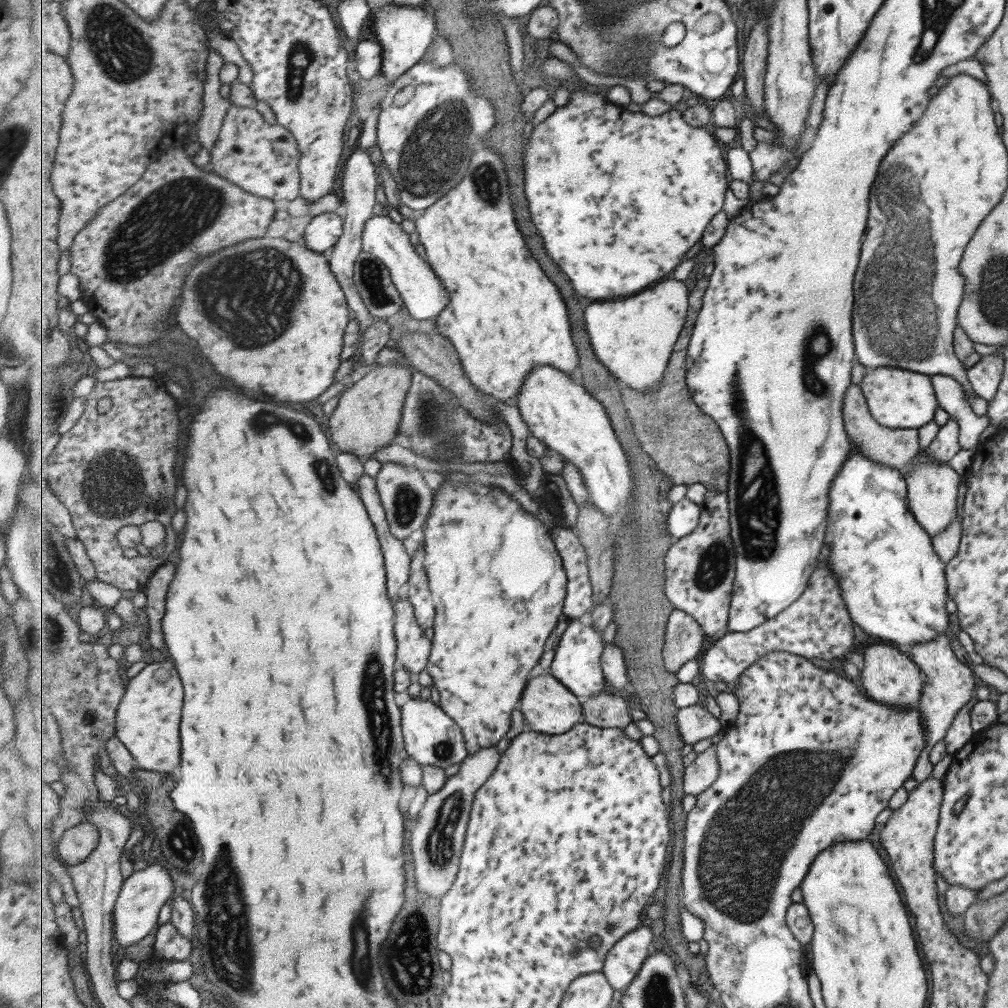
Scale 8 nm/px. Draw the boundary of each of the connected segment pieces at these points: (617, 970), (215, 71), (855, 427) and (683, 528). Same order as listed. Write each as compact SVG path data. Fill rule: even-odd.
M643 925L626 934L610 950L602 972L616 992L625 992L631 982L638 977L645 961L653 953L653 940L655 938L651 927Z
M217 50L210 51L208 62L208 77L206 78L205 109L203 118L198 122L198 136L202 146L207 150L213 150L217 139L225 122L225 116L231 108L232 102L229 98L223 98L219 88L221 88L220 72L225 64L223 56Z
M851 382L851 386L847 386L847 390L843 394L841 412L850 444L857 446L859 452L865 458L869 458L869 460L873 460L877 464L891 466L891 468L901 471L905 469L905 466L911 462L911 458L920 450L917 444L917 429L888 429L878 425L873 420L873 417L871 417L867 410L865 397L863 397L857 384Z
M689 498L674 504L668 518L668 530L674 541L691 534L699 526L701 512L701 505Z

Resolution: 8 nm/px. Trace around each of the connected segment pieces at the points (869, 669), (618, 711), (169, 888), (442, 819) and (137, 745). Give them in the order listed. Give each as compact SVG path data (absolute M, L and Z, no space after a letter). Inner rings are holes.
M887 643L869 644L861 655L863 667L859 670L859 676L867 697L881 704L895 706L895 709L915 709L918 706L923 686L922 672L918 671L909 657Z
M603 691L599 696L589 697L582 703L583 722L605 728L627 729L634 721L631 718L632 705L628 698L621 694L609 694Z
M148 864L141 872L133 872L123 883L113 914L116 942L125 948L149 936L159 920L161 908L171 902L173 894L175 894L175 882L160 864Z
M495 747L470 754L458 774L449 776L441 790L427 796L410 832L410 846L413 848L413 858L415 858L415 874L417 874L417 884L421 892L445 897L447 891L453 887L459 875L475 796L479 788L493 776L501 757L501 752L498 752Z
M171 659L147 664L127 681L126 693L118 711L116 736L135 757L141 769L169 774L182 764L181 712L183 712L183 682Z

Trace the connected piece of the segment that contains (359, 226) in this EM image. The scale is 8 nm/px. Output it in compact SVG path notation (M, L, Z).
M357 149L353 153L349 153L345 159L344 172L341 180L341 194L342 202L346 207L346 216L344 218L344 234L339 240L338 245L333 249L332 256L328 261L330 263L331 271L337 276L339 284L342 286L342 291L346 294L346 300L348 306L355 312L355 317L361 324L361 335L359 335L359 349L355 351L354 366L352 366L351 373L361 368L363 362L363 342L365 332L369 330L369 326L377 319L371 315L371 311L365 305L363 298L360 296L357 285L355 285L354 276L356 261L359 259L361 252L364 252L364 233L365 226L369 222L369 218L373 218L375 214L375 204L377 204L377 196L375 196L375 190L377 190L377 167L373 160L371 160L371 153L367 151L361 151Z

